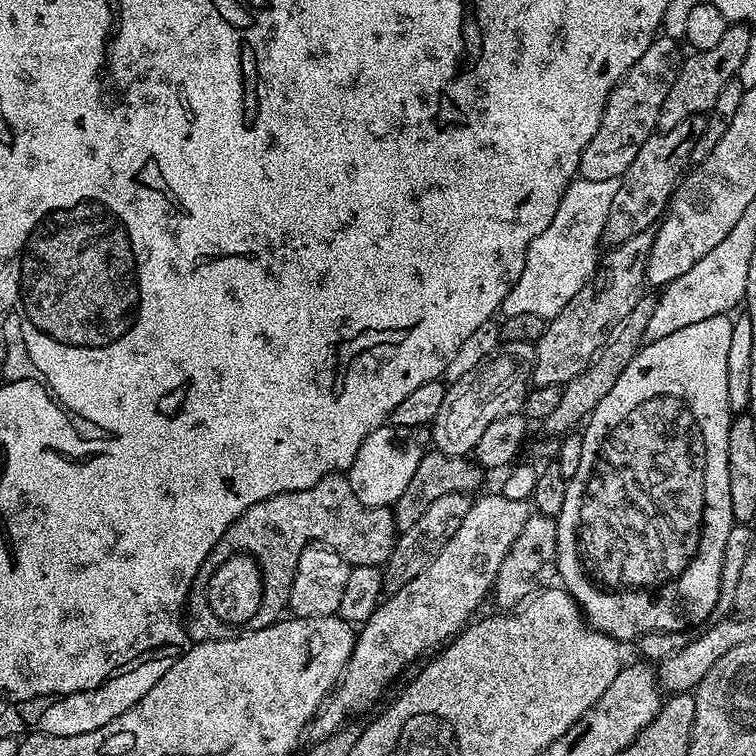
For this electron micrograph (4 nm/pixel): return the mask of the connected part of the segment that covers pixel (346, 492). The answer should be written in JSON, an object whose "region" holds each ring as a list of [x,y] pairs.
{"region":[[[344,474],[324,476],[318,482],[314,482],[314,486],[310,486],[306,490],[278,494],[274,498],[266,498],[262,502],[250,506],[250,510],[246,510],[242,513],[242,515],[228,527],[226,534],[222,534],[222,538],[216,543],[214,550],[210,550],[206,562],[202,562],[202,566],[190,586],[190,590],[188,591],[188,603],[186,605],[186,627],[189,641],[228,640],[232,636],[243,636],[246,632],[262,630],[266,626],[270,626],[281,619],[288,608],[290,586],[294,582],[294,570],[298,566],[298,558],[307,544],[315,542],[324,545],[326,548],[333,548],[349,566],[374,566],[375,568],[380,568],[381,566],[387,565],[390,554],[392,553],[392,547],[396,545],[397,535],[398,529],[393,509],[391,507],[371,508],[370,506],[364,506],[362,502],[358,502],[358,498],[354,496],[354,491],[350,488],[348,477]]]}

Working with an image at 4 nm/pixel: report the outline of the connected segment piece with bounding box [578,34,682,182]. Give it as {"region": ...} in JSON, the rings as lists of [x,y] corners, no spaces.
{"region":[[[657,35],[646,54],[642,54],[642,58],[630,66],[624,79],[608,95],[602,122],[598,130],[594,130],[594,138],[590,138],[586,150],[582,150],[579,179],[602,182],[605,178],[620,178],[630,162],[634,162],[638,150],[642,150],[642,142],[657,131],[662,102],[666,102],[666,94],[670,94],[670,86],[674,86],[674,78],[682,63],[680,47],[670,37]]]}

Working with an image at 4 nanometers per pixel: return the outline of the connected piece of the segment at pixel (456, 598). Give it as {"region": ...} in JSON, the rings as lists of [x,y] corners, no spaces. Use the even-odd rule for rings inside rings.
{"region":[[[502,494],[479,496],[473,499],[470,514],[462,518],[462,526],[454,530],[454,538],[450,538],[450,542],[442,546],[438,558],[434,558],[434,562],[430,562],[430,566],[426,566],[426,570],[418,574],[418,578],[410,578],[406,586],[402,586],[387,598],[381,599],[374,614],[370,614],[367,622],[356,632],[356,645],[346,662],[343,674],[340,675],[340,683],[333,688],[332,695],[324,701],[323,708],[317,712],[316,717],[306,729],[309,741],[325,740],[327,736],[333,736],[349,722],[355,721],[352,720],[355,716],[370,711],[383,698],[384,691],[391,686],[395,676],[402,675],[415,660],[423,661],[429,653],[447,644],[453,636],[459,636],[473,619],[472,611],[487,596],[489,599],[498,570],[510,546],[514,546],[514,538],[518,538],[518,534],[522,532],[522,526],[528,521],[530,504],[526,500],[511,500]]]}

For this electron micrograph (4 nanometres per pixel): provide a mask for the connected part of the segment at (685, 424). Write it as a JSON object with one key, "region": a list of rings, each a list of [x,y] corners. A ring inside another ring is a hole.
{"region":[[[715,316],[706,318],[706,322],[693,322],[667,338],[658,338],[658,342],[644,344],[630,366],[622,370],[610,394],[598,402],[583,425],[582,458],[579,459],[578,470],[568,480],[566,502],[562,502],[562,510],[555,517],[558,534],[556,575],[564,591],[569,592],[580,605],[580,611],[589,625],[617,642],[635,641],[645,632],[687,633],[688,628],[695,624],[703,625],[709,619],[707,616],[711,617],[716,611],[722,578],[722,554],[726,552],[726,538],[730,538],[730,530],[734,526],[730,510],[730,466],[726,454],[730,426],[734,419],[726,394],[726,354],[730,351],[731,329],[732,320],[728,316]]]}

